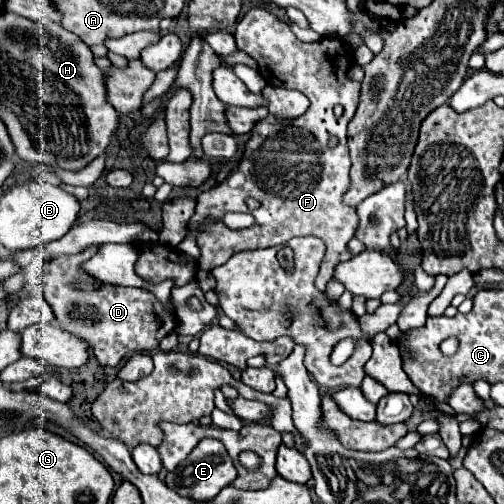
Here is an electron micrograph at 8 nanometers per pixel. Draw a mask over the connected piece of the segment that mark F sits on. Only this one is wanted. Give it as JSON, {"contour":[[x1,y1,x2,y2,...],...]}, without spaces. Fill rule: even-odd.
{"contour":[[264,7,250,9,236,25,234,37,236,45,257,61,258,71,269,85,302,92,310,101,310,109,294,121,278,121,272,115,262,119,244,147,240,171,246,181,236,189,224,181,198,195,198,207,188,227,198,231,196,243,202,253,200,267,210,271,224,265,238,251,284,245,292,237,314,235,326,243,326,257,322,261,322,271,318,273,318,289,324,291,334,275,334,267,352,257,348,241,358,229,358,213,354,207,346,205,342,197,350,189,346,127,360,101,360,83,348,79,348,71,338,69,330,61,328,53,322,49,324,41,302,43,286,23,278,21],[336,103,344,107,340,119,332,113],[332,133,340,139,336,149,328,147,328,137],[248,197,256,199,260,207,250,211,246,205],[226,209,254,215,254,225,230,231,222,223],[206,219,212,219,212,223,204,223]]}

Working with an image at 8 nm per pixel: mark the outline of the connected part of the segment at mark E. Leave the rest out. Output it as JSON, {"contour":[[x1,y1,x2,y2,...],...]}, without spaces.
{"contour":[[202,439,194,451,174,469,166,475,166,485,176,491,182,497,190,497,190,499,198,499,198,501,210,501,214,499,226,485,230,485,236,479,236,467,224,447,222,441,218,439]]}

